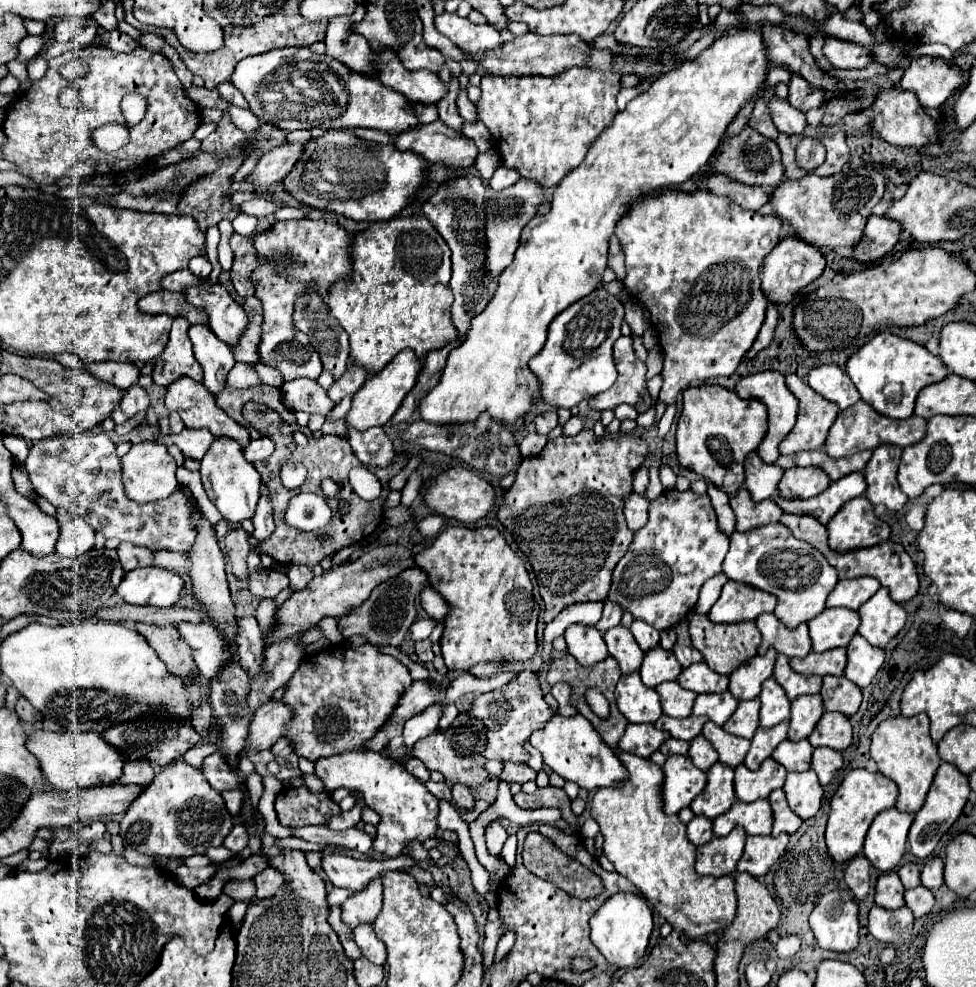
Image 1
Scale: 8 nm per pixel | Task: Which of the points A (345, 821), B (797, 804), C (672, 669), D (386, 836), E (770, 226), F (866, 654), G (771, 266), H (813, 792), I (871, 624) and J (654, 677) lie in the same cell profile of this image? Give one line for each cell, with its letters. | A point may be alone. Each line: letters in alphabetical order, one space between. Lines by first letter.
A
B H
C J
D
E
F
G
I

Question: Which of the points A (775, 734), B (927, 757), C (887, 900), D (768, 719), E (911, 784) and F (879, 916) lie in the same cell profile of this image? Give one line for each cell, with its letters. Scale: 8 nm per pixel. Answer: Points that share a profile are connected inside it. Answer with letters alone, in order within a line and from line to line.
A
B E
C
D
F

